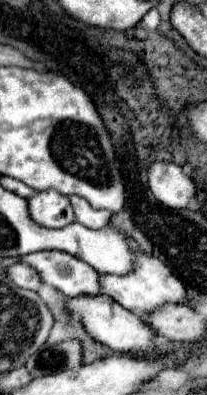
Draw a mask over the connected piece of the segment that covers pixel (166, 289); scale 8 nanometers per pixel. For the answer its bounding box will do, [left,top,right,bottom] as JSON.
[100,252,186,316]

